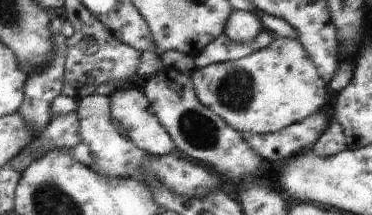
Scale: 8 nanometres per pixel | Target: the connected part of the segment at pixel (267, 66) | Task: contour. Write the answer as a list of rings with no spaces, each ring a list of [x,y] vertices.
[[[276,38],[268,47],[256,50],[239,60],[196,68],[191,77],[199,100],[218,114],[232,129],[241,133],[278,133],[285,127],[302,122],[312,113],[316,114],[316,111],[322,109],[330,99],[319,68],[312,63],[303,44],[296,38]]]

